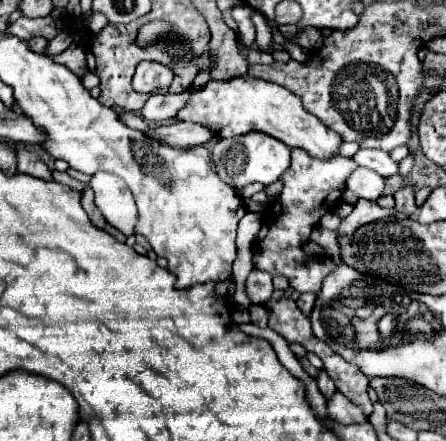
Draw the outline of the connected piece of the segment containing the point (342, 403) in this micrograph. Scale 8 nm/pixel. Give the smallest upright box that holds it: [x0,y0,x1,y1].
[328,391,368,425]

